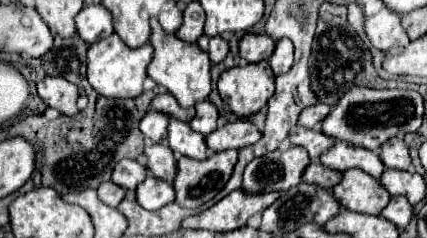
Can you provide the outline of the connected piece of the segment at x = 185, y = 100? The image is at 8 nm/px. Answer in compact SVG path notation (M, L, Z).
M152 20L152 36L150 44L154 46L154 58L148 66L148 76L158 84L164 86L178 104L182 106L194 106L200 100L206 100L212 90L212 78L210 78L210 60L208 54L198 44L188 44L176 38L174 34L166 34L160 28L158 20Z

